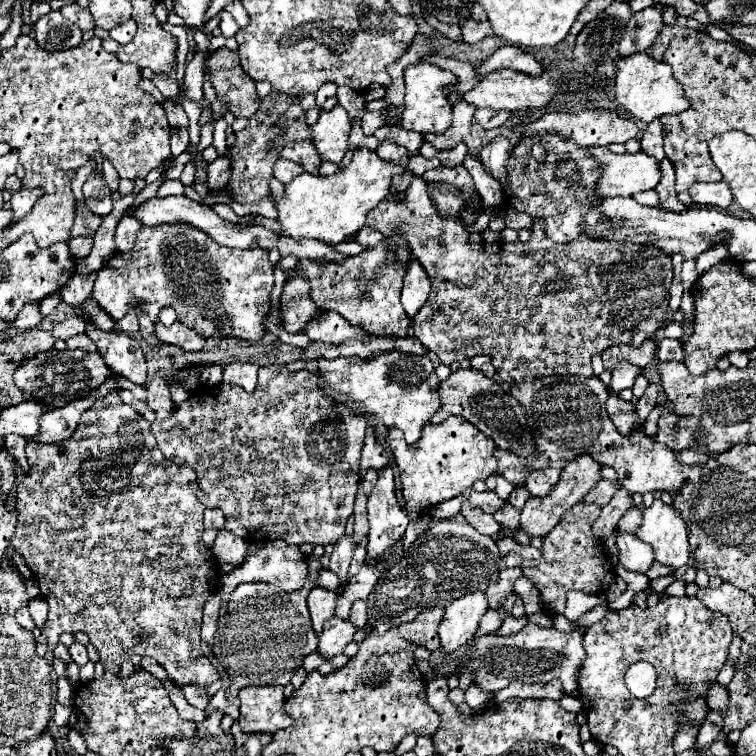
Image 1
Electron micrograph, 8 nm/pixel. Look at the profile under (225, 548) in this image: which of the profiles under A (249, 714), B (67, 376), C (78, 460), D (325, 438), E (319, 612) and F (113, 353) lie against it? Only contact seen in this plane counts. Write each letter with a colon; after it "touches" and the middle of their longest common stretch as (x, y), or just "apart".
A: apart
B: apart
C: touches (214, 556)
D: touches (237, 535)
E: apart
F: apart

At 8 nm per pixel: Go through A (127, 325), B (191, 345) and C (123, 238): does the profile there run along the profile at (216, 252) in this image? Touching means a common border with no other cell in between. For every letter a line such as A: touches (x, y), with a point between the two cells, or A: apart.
A: touches (127, 313)
B: touches (191, 328)
C: touches (134, 242)

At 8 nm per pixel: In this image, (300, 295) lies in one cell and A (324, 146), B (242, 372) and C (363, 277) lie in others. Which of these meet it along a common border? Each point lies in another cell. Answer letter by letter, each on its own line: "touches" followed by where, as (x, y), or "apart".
A: apart
B: apart
C: touches (308, 290)

